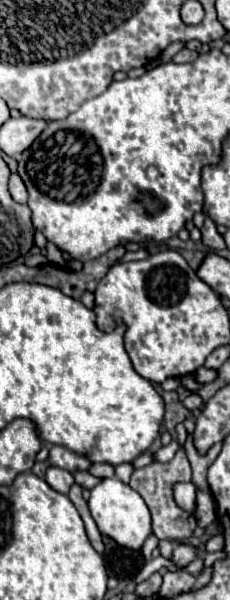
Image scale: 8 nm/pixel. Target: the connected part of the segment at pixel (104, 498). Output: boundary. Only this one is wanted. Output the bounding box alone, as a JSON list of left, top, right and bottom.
[88,479,152,549]

